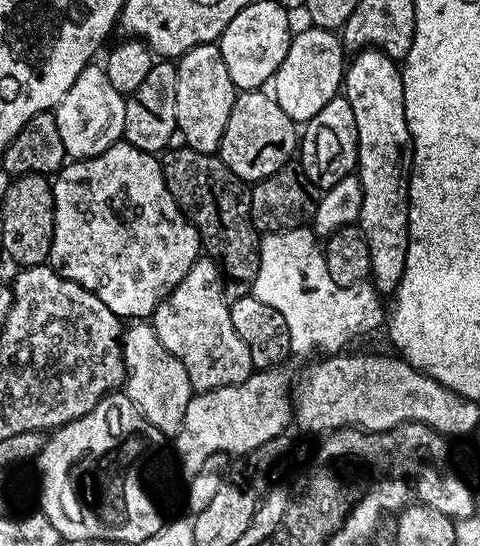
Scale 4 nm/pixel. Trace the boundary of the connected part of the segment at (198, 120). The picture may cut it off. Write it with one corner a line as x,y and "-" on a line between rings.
217,42
199,44
176,59
175,65
175,116
180,141
195,152
217,154
223,140
223,128
227,128
227,119
239,93
227,72
220,45

